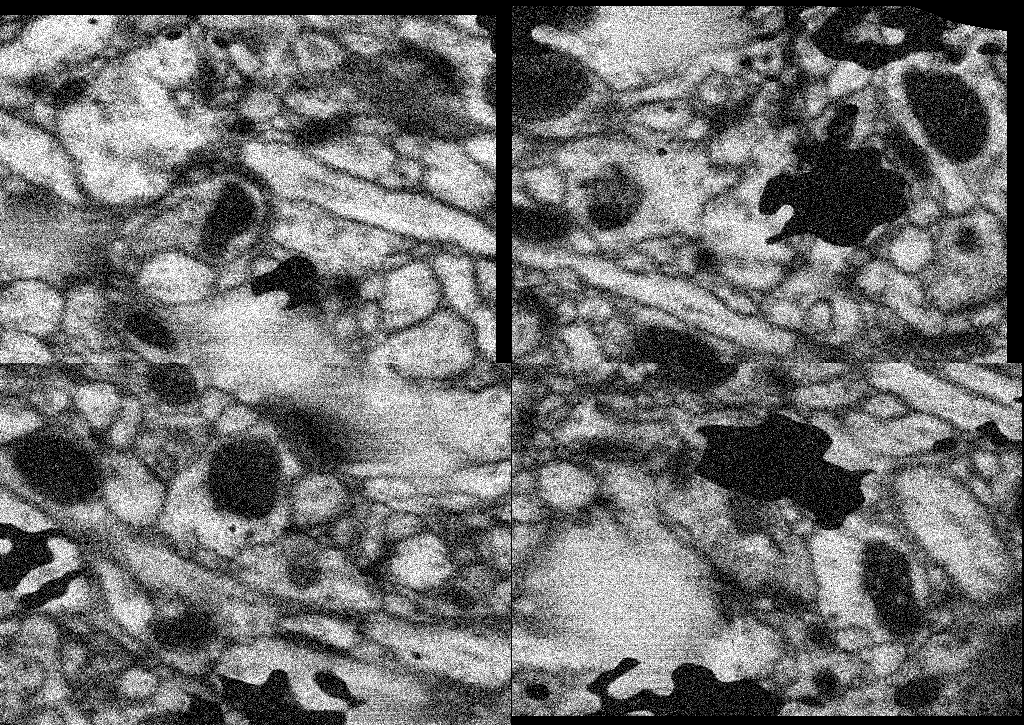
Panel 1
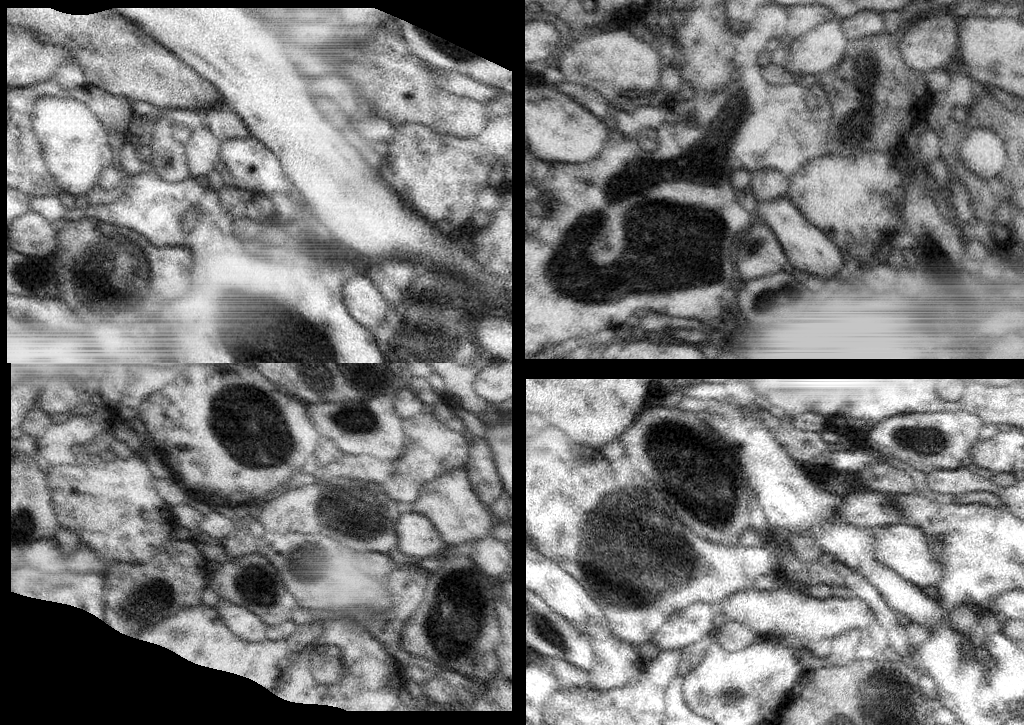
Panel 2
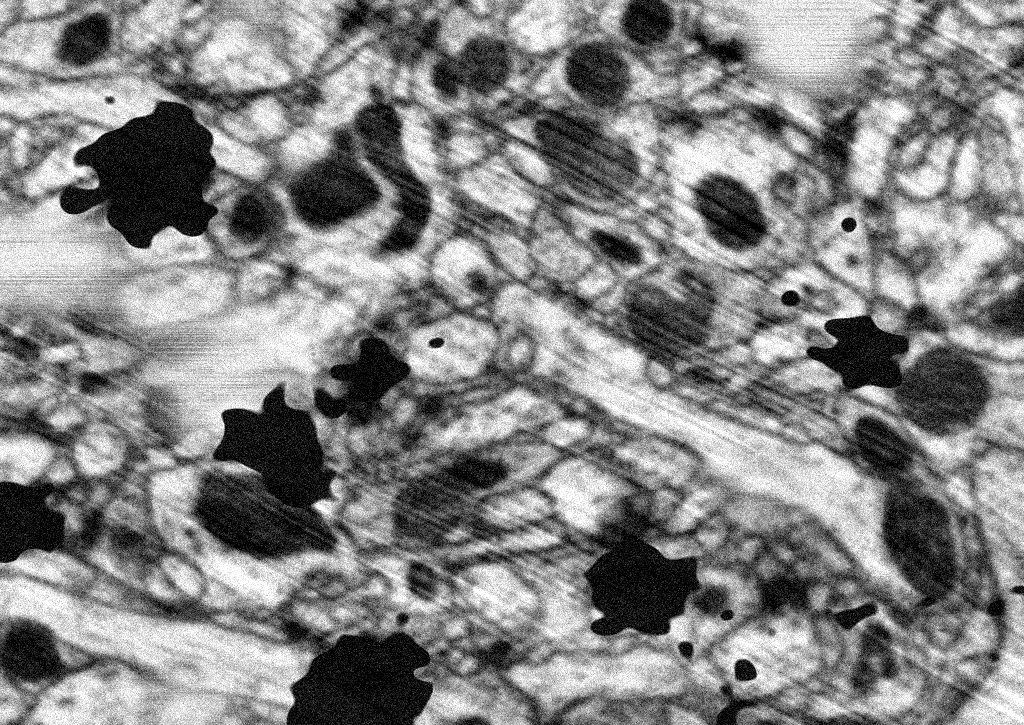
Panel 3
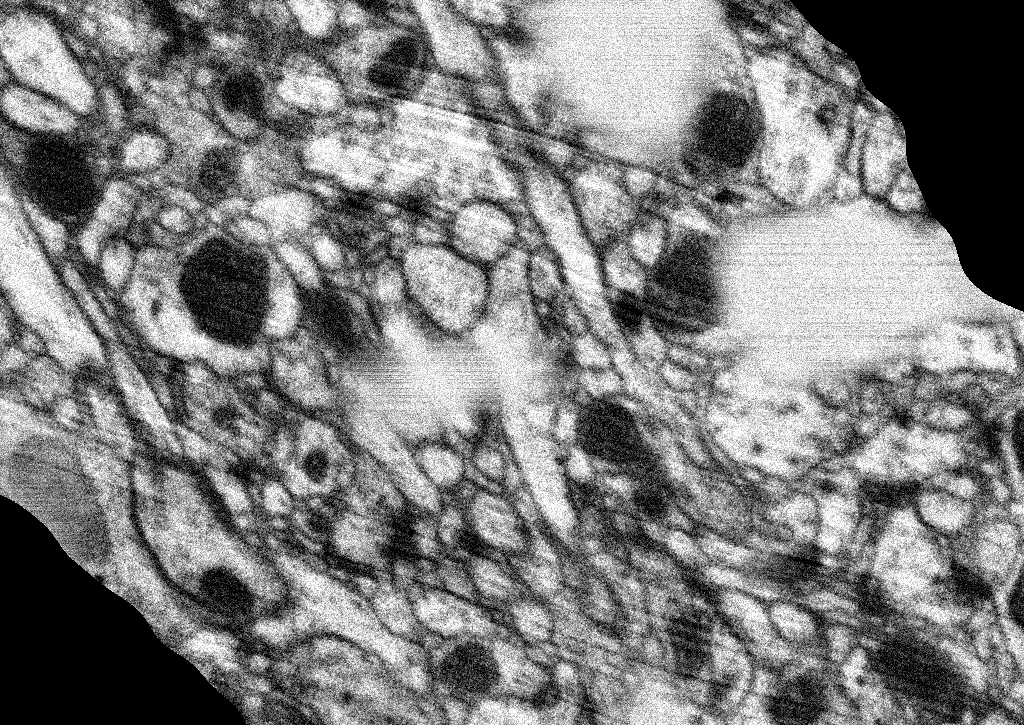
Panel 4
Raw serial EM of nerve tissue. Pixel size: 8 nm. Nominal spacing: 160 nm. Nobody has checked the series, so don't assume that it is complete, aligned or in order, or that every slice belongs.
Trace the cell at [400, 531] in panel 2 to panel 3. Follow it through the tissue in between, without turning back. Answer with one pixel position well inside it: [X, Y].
[526, 161]

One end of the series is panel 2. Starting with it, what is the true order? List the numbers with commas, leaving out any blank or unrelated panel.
2, 3, 4, 1

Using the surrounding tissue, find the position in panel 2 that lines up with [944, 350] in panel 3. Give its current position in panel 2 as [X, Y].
[618, 598]

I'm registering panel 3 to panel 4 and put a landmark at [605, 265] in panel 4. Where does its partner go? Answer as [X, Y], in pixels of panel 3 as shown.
[531, 214]

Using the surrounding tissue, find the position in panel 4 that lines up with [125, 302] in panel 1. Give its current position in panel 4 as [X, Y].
[258, 90]

